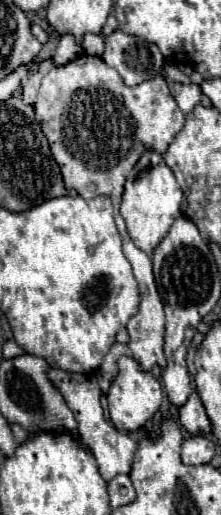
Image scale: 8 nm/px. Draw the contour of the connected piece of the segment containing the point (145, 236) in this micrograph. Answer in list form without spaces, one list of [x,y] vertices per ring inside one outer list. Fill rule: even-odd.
[[[145,151],[145,155],[141,155],[131,175],[127,177],[123,203],[121,203],[121,217],[127,223],[127,231],[133,243],[139,249],[143,249],[147,255],[153,253],[153,249],[161,243],[161,239],[171,229],[173,221],[181,215],[181,199],[183,199],[183,191],[173,171],[165,165],[161,153]]]

